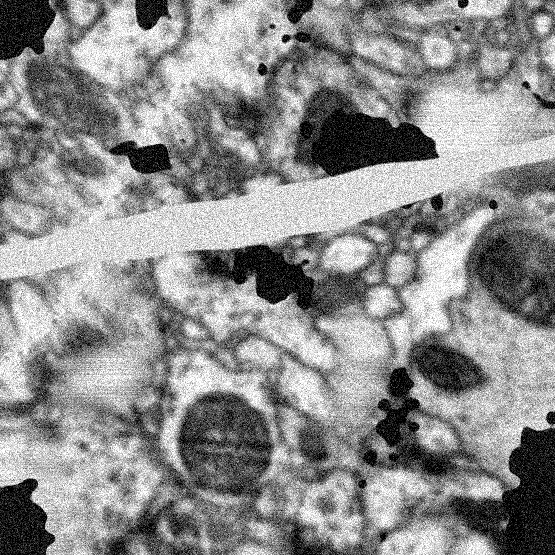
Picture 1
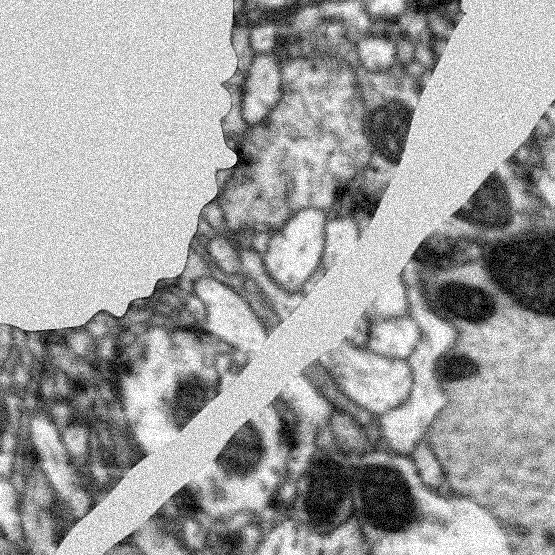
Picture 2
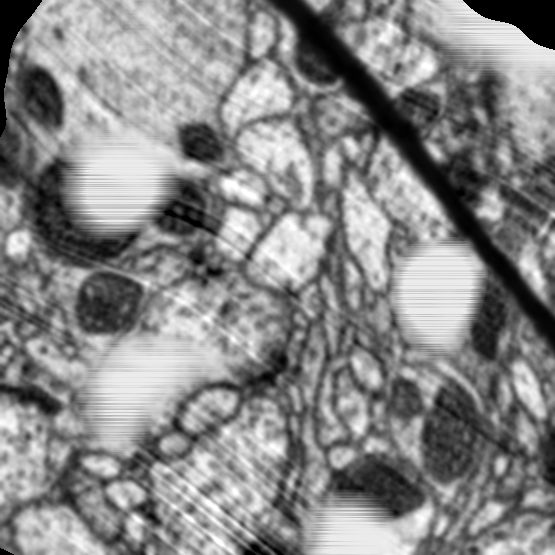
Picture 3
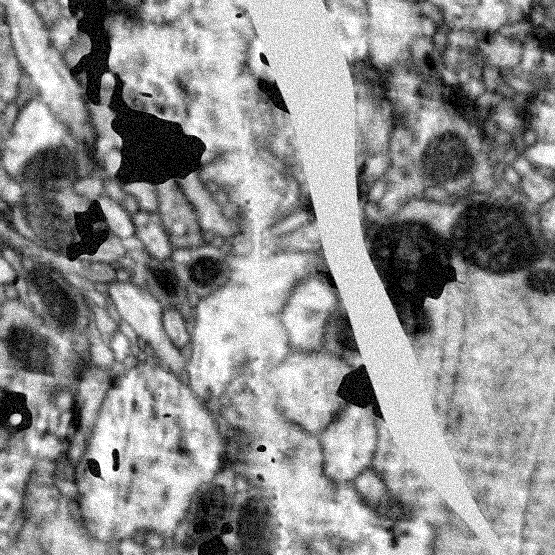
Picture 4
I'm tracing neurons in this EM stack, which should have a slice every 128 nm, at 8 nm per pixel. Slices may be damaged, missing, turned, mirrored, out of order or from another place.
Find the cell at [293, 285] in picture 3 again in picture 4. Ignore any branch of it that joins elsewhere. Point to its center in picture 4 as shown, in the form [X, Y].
[225, 331]

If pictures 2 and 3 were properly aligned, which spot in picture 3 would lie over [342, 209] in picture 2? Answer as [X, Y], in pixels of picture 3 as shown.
[208, 260]

